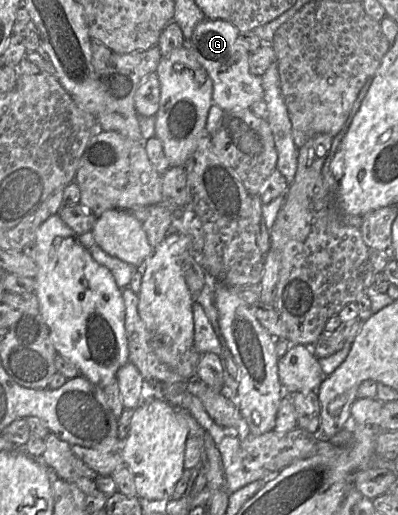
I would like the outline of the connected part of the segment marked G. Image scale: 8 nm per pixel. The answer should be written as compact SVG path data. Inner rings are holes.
M205 18L195 27L186 45L211 78L213 103L223 111L250 109L254 103L264 100L261 76L251 73L250 53L241 43L238 29L229 20Z

